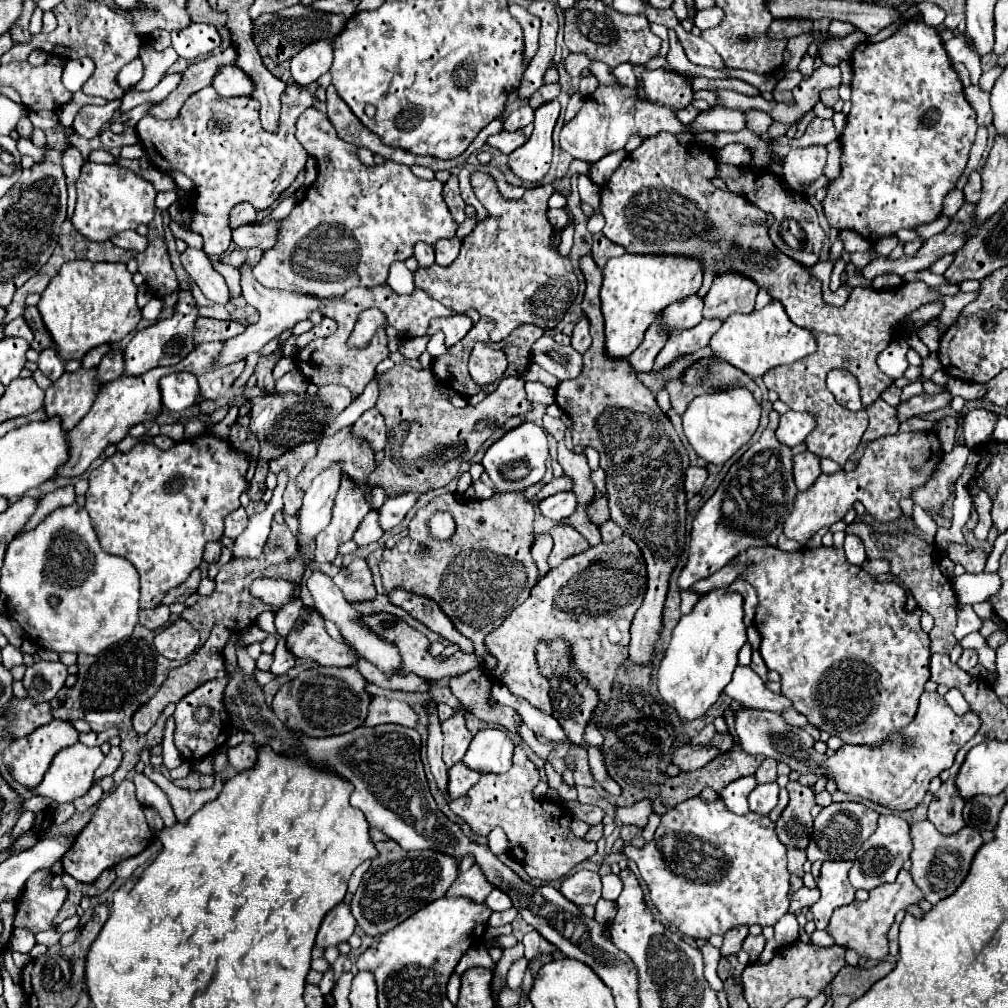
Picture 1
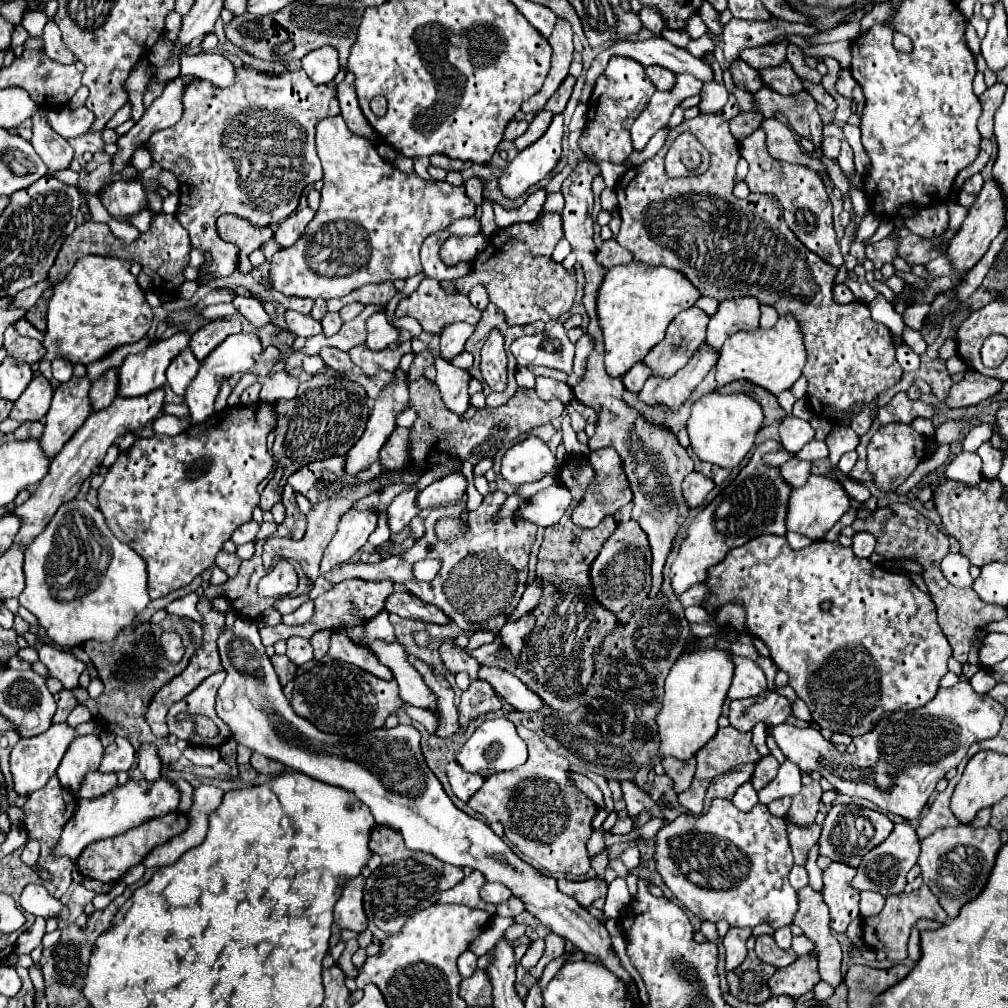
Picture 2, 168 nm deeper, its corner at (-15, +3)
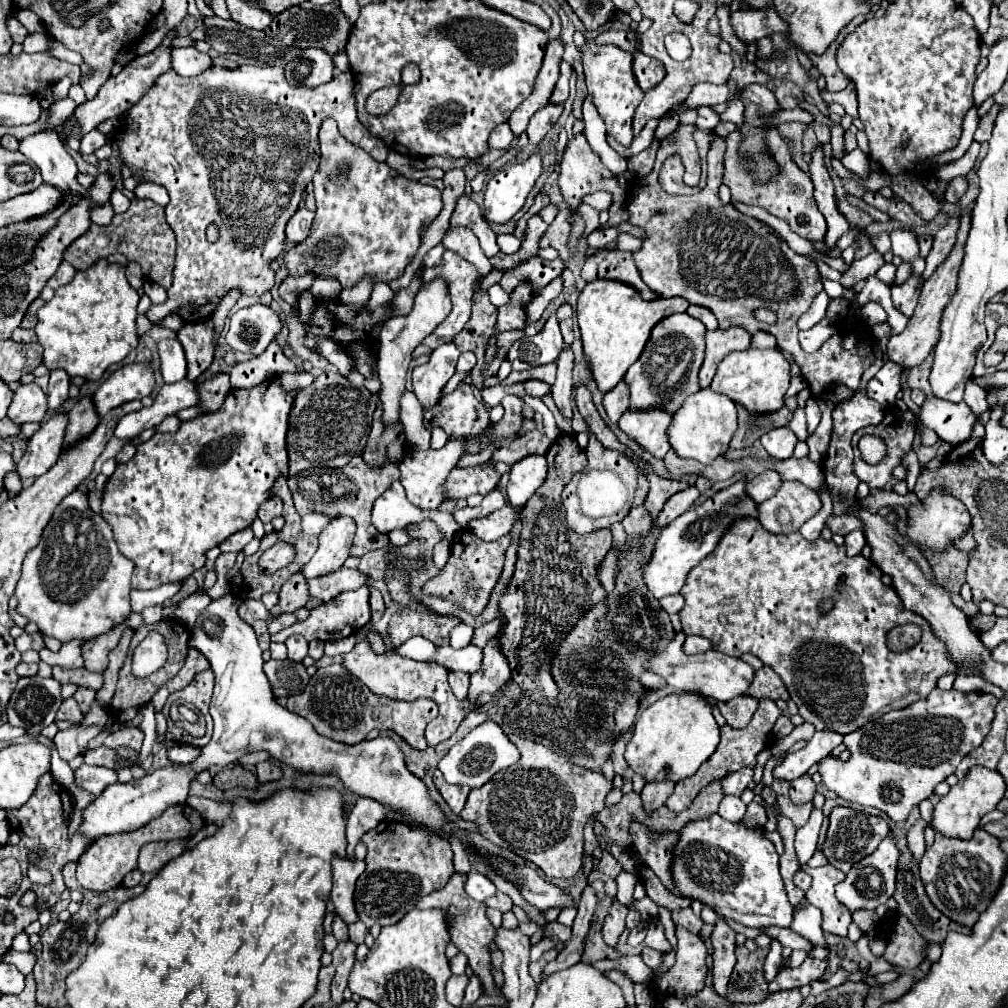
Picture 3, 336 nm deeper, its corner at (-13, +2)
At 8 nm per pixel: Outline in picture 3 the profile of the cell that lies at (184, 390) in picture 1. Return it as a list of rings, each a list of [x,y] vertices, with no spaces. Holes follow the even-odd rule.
[[[178,339],[158,341],[160,347],[160,373],[164,383],[176,383],[186,377],[186,355]]]

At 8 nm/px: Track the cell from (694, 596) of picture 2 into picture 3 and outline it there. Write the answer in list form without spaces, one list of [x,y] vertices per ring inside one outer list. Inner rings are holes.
[[[678,593],[678,595],[670,595],[670,597],[664,597],[660,599],[660,605],[662,609],[666,609],[668,613],[680,613],[680,609],[684,607],[684,597]]]

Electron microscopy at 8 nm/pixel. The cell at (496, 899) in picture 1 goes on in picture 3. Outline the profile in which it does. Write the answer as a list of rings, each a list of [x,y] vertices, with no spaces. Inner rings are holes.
[[[470,871],[466,881],[466,893],[476,901],[486,901],[496,893],[496,885],[480,871]]]

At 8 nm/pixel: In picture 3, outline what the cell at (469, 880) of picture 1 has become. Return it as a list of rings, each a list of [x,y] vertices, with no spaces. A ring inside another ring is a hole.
[[[456,873],[454,879],[450,879],[446,883],[446,887],[422,897],[418,901],[418,909],[444,909],[450,915],[450,935],[452,935],[452,943],[468,957],[470,967],[474,971],[474,977],[480,979],[484,993],[486,995],[502,995],[502,989],[496,985],[494,975],[492,975],[492,951],[490,945],[494,943],[494,935],[496,935],[496,927],[492,927],[492,923],[486,917],[486,905],[480,901],[474,901],[466,895],[464,891],[464,883],[466,883],[466,875]]]

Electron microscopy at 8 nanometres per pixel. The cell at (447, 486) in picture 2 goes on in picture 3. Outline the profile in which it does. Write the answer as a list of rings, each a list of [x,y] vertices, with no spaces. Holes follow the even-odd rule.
[[[492,463],[476,465],[476,467],[464,467],[464,469],[452,469],[444,483],[444,491],[448,501],[452,499],[466,499],[474,493],[486,495],[496,487],[500,481],[500,473],[492,469]]]

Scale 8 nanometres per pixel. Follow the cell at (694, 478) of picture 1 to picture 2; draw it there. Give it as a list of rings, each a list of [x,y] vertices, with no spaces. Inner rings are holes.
[[[692,472],[682,484],[682,492],[684,492],[684,500],[686,500],[688,508],[700,506],[712,488],[714,488],[714,482],[710,478],[706,478],[698,472]]]

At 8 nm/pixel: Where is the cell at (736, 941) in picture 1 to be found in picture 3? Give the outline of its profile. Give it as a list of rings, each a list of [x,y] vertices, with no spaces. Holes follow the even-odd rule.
[[[718,921],[714,925],[714,933],[710,937],[712,947],[714,947],[714,967],[712,967],[712,975],[714,975],[714,989],[726,997],[726,985],[730,981],[730,975],[734,971],[736,965],[736,931],[726,923],[726,921]]]

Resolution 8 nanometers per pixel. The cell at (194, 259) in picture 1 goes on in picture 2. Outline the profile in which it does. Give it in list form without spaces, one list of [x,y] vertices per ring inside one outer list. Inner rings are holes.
[[[236,296],[232,300],[232,306],[254,326],[254,330],[260,330],[262,326],[268,324],[268,314],[264,312],[262,304],[256,298]]]

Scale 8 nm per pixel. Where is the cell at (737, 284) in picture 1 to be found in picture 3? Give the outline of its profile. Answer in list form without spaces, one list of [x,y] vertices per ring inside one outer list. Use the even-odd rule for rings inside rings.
[[[728,327],[728,329],[712,329],[706,331],[706,357],[700,369],[700,387],[708,387],[718,363],[730,351],[744,351],[750,347],[750,333],[742,327]]]

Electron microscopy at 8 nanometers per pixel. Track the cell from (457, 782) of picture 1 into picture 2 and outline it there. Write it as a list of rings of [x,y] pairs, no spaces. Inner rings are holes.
[[[450,762],[446,766],[446,774],[448,774],[448,782],[452,786],[452,792],[462,800],[462,802],[468,802],[472,798],[472,794],[476,790],[482,788],[484,784],[484,778],[478,776],[478,774],[470,774],[470,772],[464,772],[458,762]]]

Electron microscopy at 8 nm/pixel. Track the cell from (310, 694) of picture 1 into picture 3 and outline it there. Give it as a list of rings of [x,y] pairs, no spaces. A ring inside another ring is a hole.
[[[334,663],[328,667],[318,669],[306,689],[298,695],[288,697],[286,707],[304,719],[308,719],[314,729],[340,743],[360,743],[366,739],[366,735],[372,729],[392,729],[398,735],[402,735],[412,747],[416,749],[426,749],[428,743],[424,739],[424,729],[426,725],[438,715],[438,707],[430,699],[418,699],[418,701],[398,701],[398,699],[388,699],[384,695],[372,693],[358,677],[354,677],[344,665]]]

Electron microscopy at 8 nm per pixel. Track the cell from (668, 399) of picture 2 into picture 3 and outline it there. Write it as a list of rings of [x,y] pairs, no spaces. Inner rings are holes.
[[[662,407],[638,409],[638,411],[626,411],[620,417],[618,425],[632,439],[636,439],[648,451],[652,451],[652,455],[664,457],[670,451],[668,427],[672,423],[672,417],[674,413],[664,411]]]

